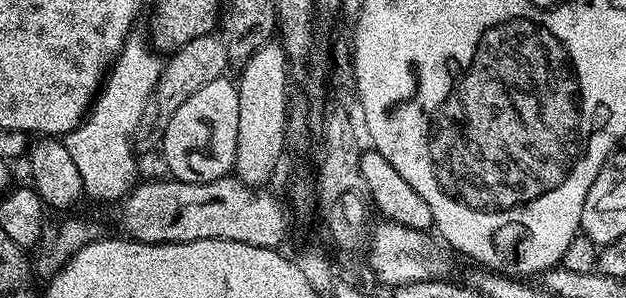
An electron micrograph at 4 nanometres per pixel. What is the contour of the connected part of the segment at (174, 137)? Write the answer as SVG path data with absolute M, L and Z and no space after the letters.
M227 76L215 78L188 97L165 122L162 157L169 176L186 184L225 178L235 168L238 116L236 83Z

